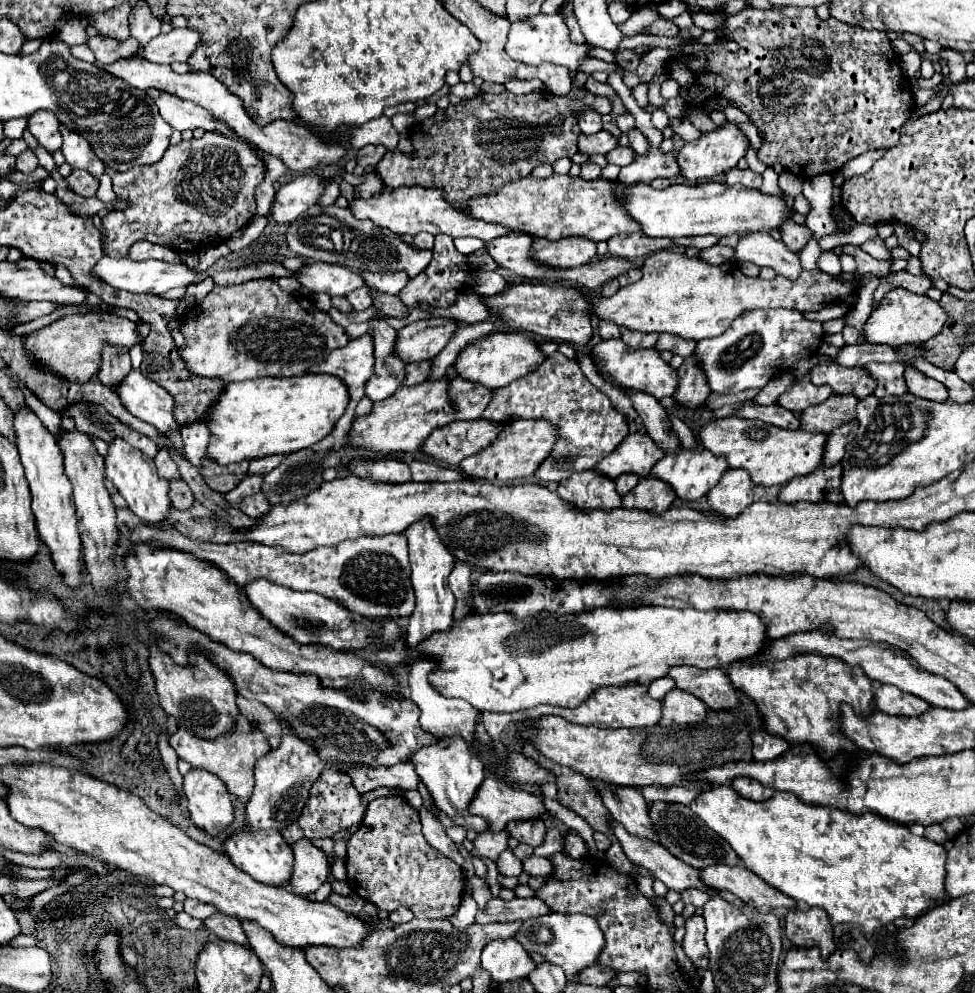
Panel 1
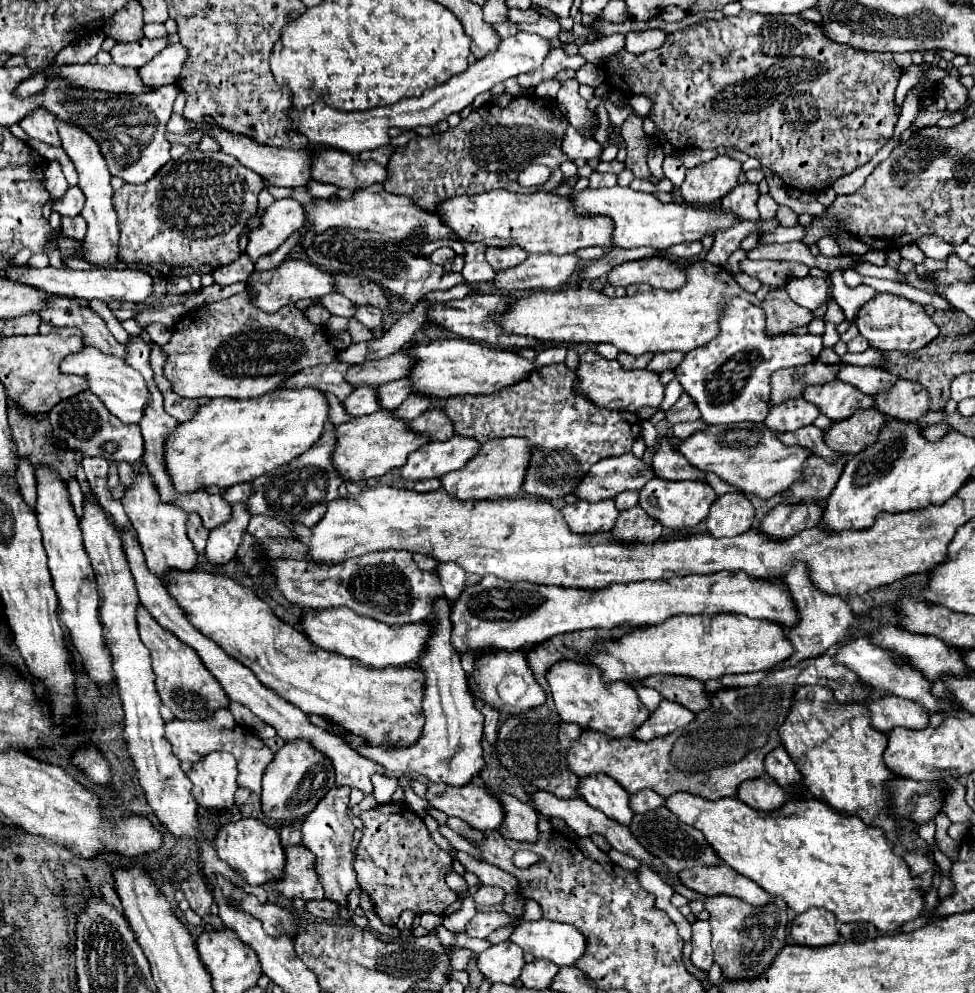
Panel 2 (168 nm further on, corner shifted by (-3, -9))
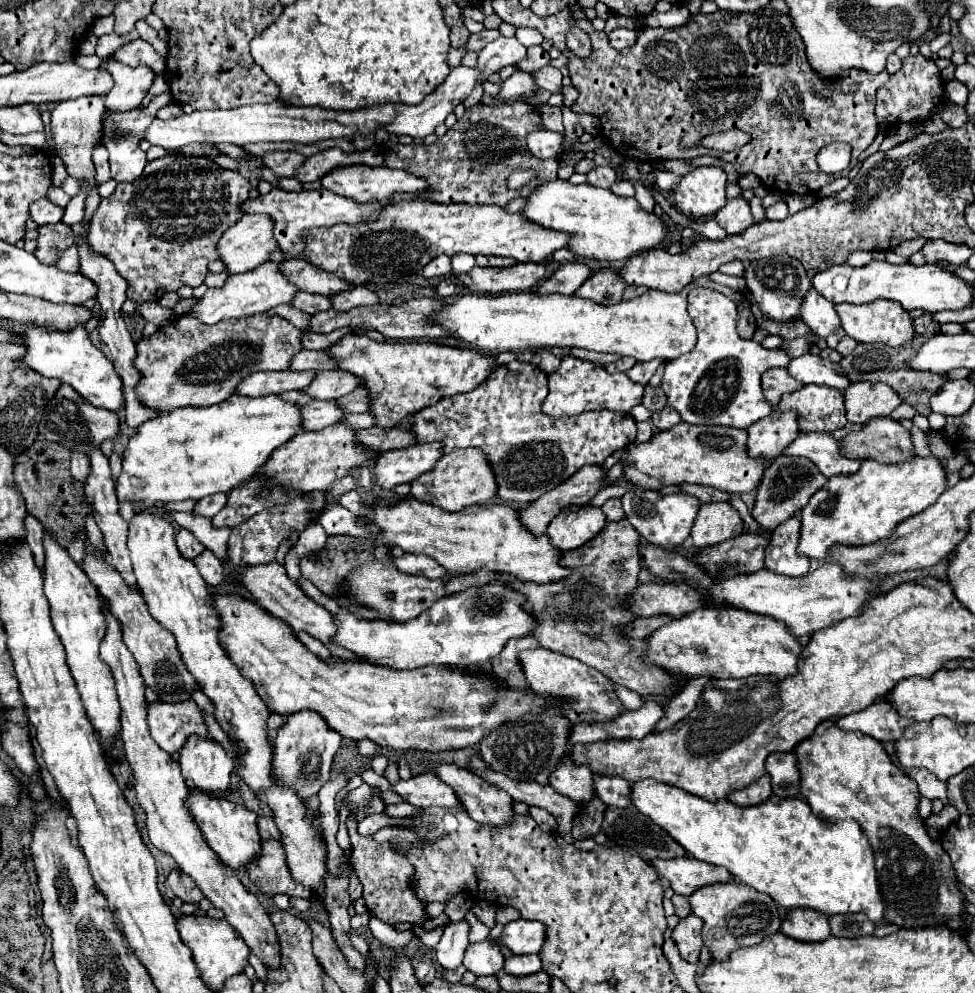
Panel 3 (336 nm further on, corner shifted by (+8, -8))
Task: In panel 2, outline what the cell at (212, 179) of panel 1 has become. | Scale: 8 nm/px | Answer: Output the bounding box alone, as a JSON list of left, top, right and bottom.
[114,152,264,276]

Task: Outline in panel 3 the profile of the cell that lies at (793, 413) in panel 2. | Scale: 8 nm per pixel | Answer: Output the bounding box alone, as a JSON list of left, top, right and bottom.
[747,409,797,459]

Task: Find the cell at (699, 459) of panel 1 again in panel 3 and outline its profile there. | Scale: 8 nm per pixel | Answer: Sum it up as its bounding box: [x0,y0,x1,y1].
[621,489,699,549]

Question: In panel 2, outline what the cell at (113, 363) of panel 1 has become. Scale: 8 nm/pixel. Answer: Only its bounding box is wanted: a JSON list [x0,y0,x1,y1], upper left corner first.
[36,296,124,358]

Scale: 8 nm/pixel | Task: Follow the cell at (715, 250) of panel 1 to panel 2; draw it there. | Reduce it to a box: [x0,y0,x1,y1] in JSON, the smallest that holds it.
[740,260,810,290]

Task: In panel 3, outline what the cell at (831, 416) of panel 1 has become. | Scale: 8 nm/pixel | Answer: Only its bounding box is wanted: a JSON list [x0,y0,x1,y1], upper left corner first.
[841,417,913,463]

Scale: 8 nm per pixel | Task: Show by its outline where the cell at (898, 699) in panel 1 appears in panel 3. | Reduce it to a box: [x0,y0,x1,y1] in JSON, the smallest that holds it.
[837,701,911,743]

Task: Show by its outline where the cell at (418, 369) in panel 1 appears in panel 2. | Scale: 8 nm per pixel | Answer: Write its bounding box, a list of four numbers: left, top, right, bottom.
[376,378,412,410]

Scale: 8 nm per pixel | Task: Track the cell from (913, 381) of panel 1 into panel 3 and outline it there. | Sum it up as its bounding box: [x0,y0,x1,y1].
[843,381,903,423]

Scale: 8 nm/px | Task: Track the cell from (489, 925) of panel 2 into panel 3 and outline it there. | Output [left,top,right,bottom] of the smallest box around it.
[435,921,471,969]

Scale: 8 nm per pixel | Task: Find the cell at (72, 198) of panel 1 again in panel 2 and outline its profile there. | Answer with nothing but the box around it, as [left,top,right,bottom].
[62,216,86,240]

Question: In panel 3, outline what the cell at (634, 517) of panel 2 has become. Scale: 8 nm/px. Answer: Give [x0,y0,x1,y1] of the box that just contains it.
[445,517,677,701]

